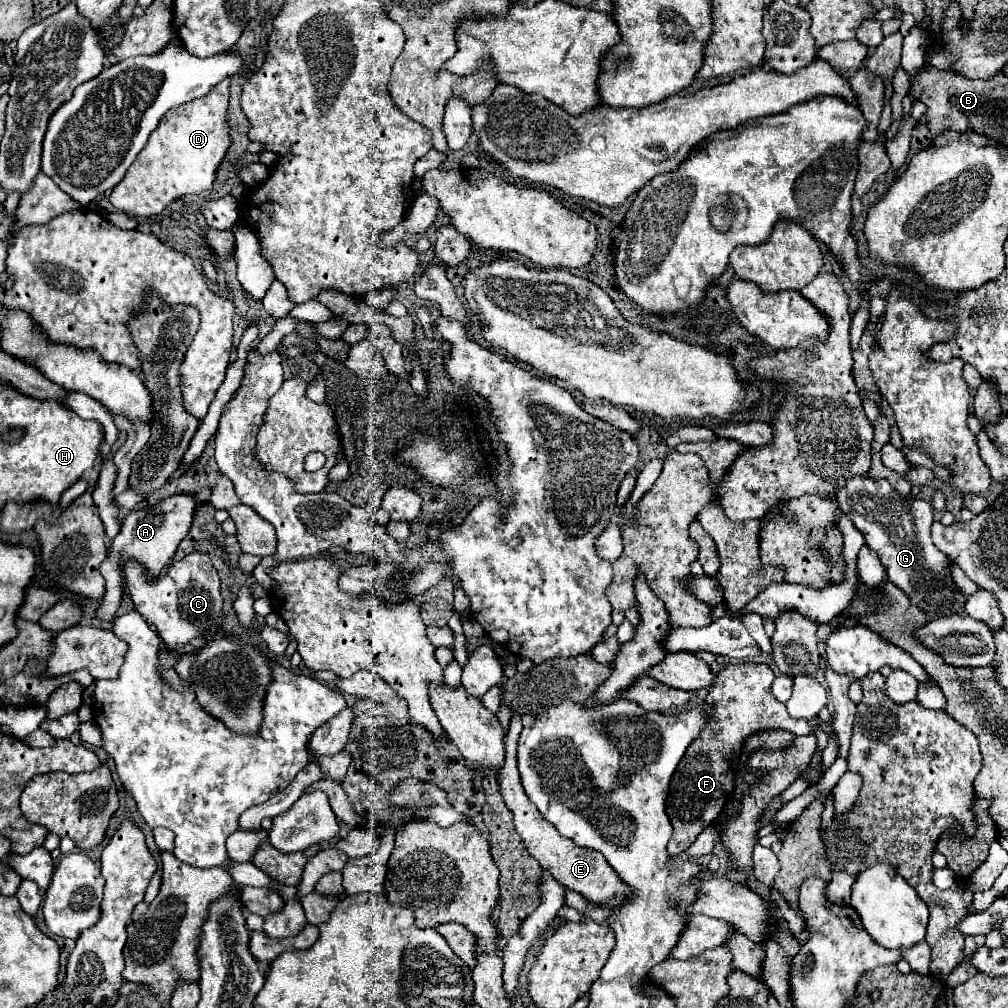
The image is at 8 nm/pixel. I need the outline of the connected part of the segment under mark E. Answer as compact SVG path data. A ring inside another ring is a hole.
M512 715L512 723L510 723L510 731L506 735L506 765L498 771L498 781L500 781L500 793L504 797L504 803L508 805L508 809L514 815L514 827L518 831L518 835L524 839L530 855L550 873L556 877L556 881L560 885L564 885L570 891L580 893L584 899L592 901L594 905L604 905L610 899L618 897L620 903L630 901L630 889L624 885L624 881L614 873L614 869L610 867L608 861L604 861L604 855L592 849L584 849L574 845L570 839L562 837L558 833L558 829L554 829L544 817L542 813L538 813L538 809L534 809L534 805L530 803L530 799L526 797L522 785L520 785L520 773L514 767L514 741L518 739L522 729L522 723L518 717Z

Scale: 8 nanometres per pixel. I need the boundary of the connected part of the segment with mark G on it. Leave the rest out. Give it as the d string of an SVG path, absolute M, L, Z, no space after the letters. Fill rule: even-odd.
M852 477L838 489L836 497L842 513L846 513L864 535L866 545L878 553L888 579L924 613L942 615L942 605L954 597L958 585L952 581L952 559L948 559L930 537L932 507L922 499L902 497L888 481L876 481L872 477Z

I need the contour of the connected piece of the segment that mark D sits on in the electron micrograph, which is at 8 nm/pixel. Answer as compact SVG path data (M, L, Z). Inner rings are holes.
M222 81L206 97L170 109L150 135L146 149L138 153L138 161L134 161L126 177L112 189L110 203L128 215L152 217L160 215L180 197L210 193L216 171L232 145L226 117L228 99L230 81Z

